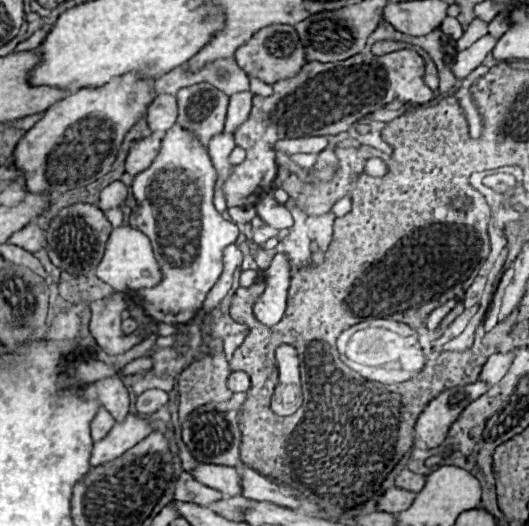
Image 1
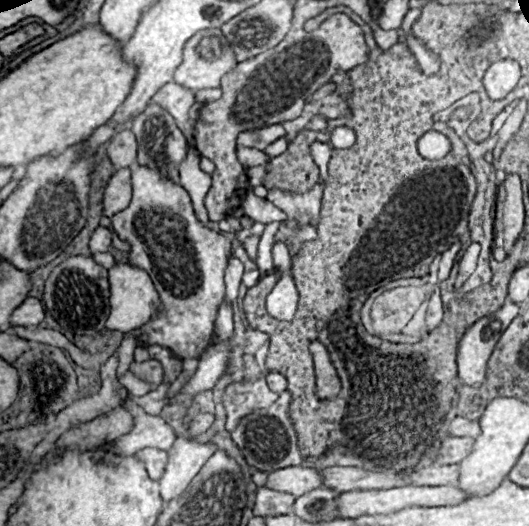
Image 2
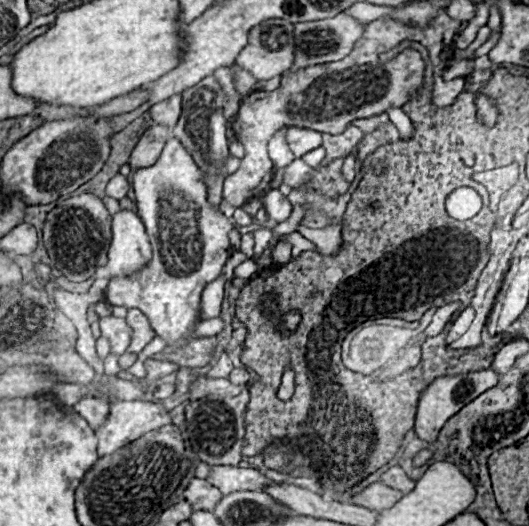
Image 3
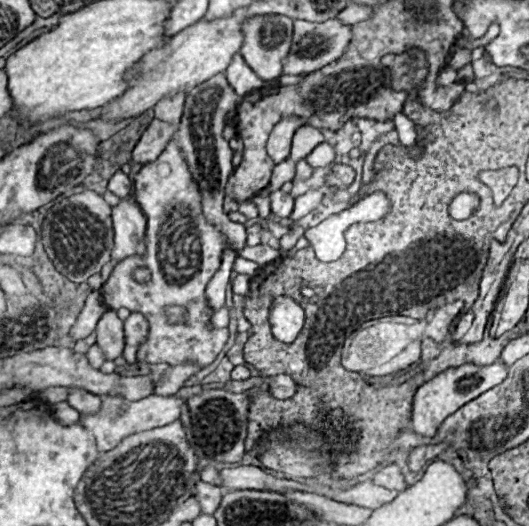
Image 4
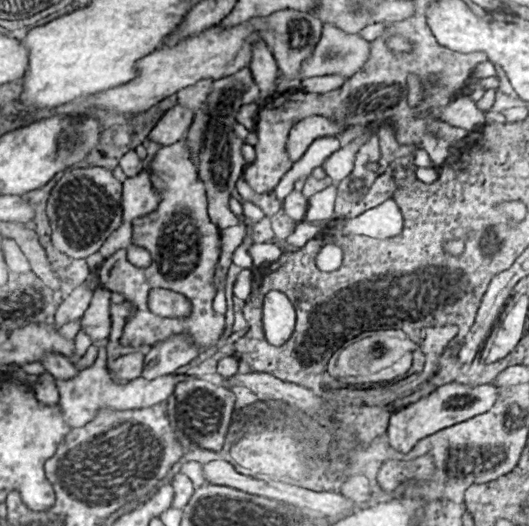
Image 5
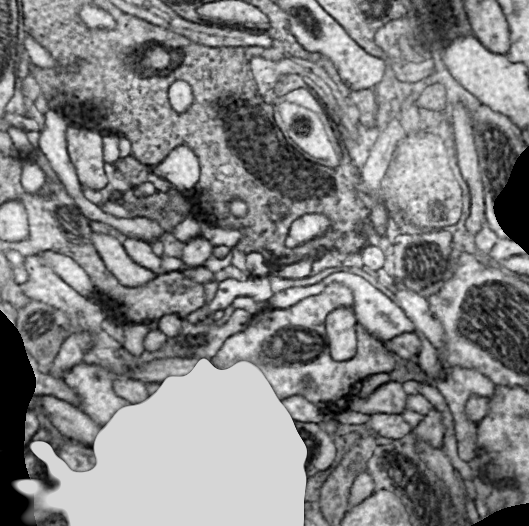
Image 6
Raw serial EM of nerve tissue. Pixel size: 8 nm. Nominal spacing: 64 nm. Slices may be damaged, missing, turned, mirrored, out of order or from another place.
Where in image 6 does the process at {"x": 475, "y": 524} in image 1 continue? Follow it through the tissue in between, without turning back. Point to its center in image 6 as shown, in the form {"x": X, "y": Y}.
{"x": 486, "y": 18}

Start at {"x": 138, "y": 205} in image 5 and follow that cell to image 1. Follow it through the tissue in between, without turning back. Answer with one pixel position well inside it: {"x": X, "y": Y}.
{"x": 129, "y": 265}

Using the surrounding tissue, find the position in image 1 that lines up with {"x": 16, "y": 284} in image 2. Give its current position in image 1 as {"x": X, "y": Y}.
{"x": 21, "y": 207}

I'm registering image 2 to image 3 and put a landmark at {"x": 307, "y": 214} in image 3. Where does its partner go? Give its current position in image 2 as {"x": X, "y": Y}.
{"x": 290, "y": 203}

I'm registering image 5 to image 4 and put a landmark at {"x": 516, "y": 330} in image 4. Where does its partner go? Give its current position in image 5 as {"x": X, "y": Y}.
{"x": 505, "y": 361}

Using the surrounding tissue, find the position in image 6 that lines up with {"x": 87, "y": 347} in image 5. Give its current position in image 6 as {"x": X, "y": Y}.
{"x": 411, "y": 394}

